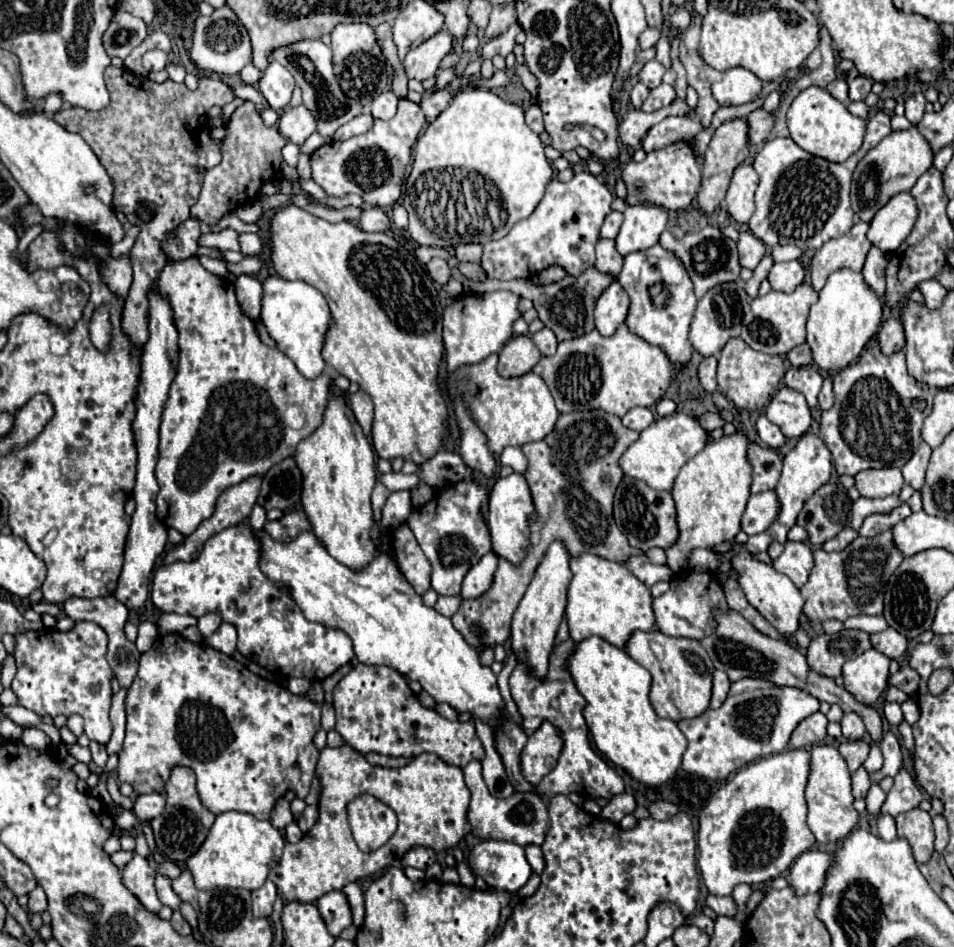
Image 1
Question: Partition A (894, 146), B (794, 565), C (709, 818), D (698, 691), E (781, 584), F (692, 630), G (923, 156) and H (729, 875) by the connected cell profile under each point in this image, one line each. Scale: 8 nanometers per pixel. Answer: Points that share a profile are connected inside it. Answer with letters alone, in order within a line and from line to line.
A G
B
C H
D
E
F

